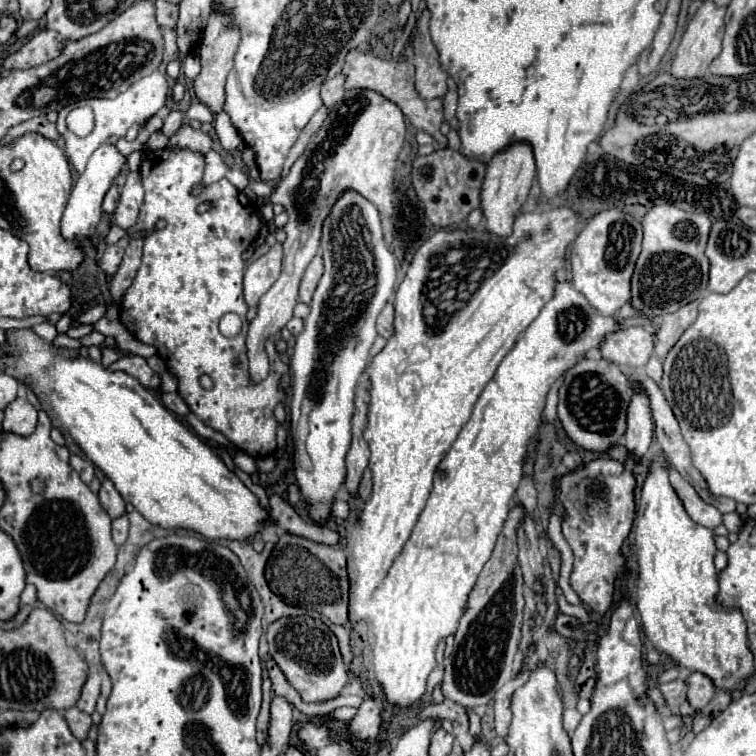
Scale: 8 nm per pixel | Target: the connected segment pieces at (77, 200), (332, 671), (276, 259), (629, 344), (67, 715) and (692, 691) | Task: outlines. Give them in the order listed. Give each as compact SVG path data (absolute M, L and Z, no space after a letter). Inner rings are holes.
M102 145L98 147L98 151L92 153L88 165L86 165L86 171L76 179L74 187L72 187L72 193L68 197L68 203L66 203L66 209L64 209L64 215L62 215L62 223L60 223L60 233L64 239L92 239L94 233L96 233L96 225L100 221L100 215L102 215L102 199L106 195L106 191L110 189L110 185L114 183L116 175L120 173L122 165L124 165L126 157L118 153L116 147L110 147L110 145Z
M284 617L270 623L266 633L270 655L286 675L288 683L300 693L308 703L326 701L336 697L344 685L348 685L350 675L342 663L336 635L320 621L312 617Z
M276 243L266 255L248 265L244 273L244 297L250 307L256 307L260 297L274 285L282 267L282 243Z
M628 327L612 333L602 343L600 353L624 369L640 369L654 353L654 337L642 327Z
M70 707L64 711L64 719L68 721L68 727L72 731L72 735L78 739L78 741L84 741L86 735L88 735L88 729L92 725L92 719L88 713L84 711L78 711L78 707Z
M692 673L688 677L688 687L690 687L688 689L688 701L696 711L704 709L716 693L716 685L704 673ZM706 695L708 695L708 701L706 701Z

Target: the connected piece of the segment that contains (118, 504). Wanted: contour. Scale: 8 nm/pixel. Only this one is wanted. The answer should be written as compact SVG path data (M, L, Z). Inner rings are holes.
M104 479L102 481L102 487L100 487L100 493L98 493L98 499L100 499L100 505L104 507L104 511L116 519L120 515L124 515L124 499L118 495L114 483L110 483L110 479Z

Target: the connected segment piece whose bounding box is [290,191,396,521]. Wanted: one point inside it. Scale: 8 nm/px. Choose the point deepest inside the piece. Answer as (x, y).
(333, 351)

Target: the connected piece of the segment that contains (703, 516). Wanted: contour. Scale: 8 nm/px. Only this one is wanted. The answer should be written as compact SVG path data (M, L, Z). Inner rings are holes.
M670 467L670 483L674 483L674 489L678 491L678 497L682 499L684 509L690 515L690 519L694 519L698 525L704 525L704 527L710 527L710 529L716 529L722 523L722 513L714 505L704 503L696 495L694 487L688 481L684 481L680 477L680 473L672 467Z

